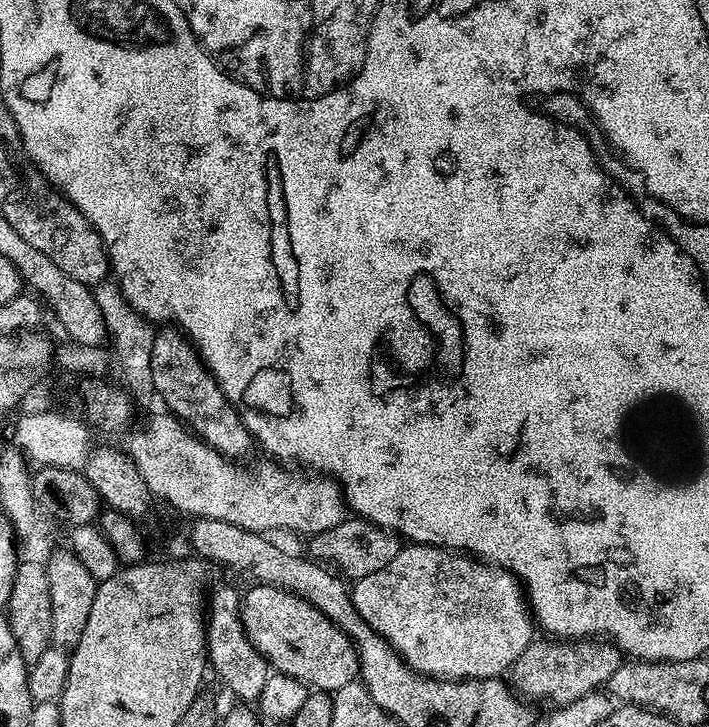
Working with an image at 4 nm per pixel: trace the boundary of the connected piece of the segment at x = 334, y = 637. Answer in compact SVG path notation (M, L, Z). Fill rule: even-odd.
M257 583L251 587L240 598L240 621L252 645L275 671L298 678L309 689L329 694L359 677L360 659L355 644L322 610L285 588Z

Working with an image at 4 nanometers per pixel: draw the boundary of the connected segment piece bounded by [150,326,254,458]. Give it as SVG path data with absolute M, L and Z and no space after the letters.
M172 326L164 328L152 337L152 353L150 354L150 374L152 375L151 391L160 395L167 411L175 416L193 436L199 436L205 444L209 444L215 452L229 458L240 458L254 448L252 435L240 421L226 394L218 386L218 382L208 371L200 355L188 342L183 332Z

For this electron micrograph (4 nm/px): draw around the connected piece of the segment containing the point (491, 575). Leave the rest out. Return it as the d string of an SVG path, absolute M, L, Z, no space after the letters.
M409 543L407 546L401 547L400 552L398 554L394 554L394 558L390 558L390 562L386 562L386 566L382 566L382 570L374 570L374 574L366 574L366 578L355 581L355 583L351 585L350 591L352 593L352 604L358 610L358 614L362 617L362 619L364 619L366 623L370 625L370 627L374 629L375 632L380 635L381 638L383 638L383 640L385 640L385 642L388 643L396 653L400 655L400 659L403 660L413 672L418 672L421 676L431 676L434 680L490 680L493 678L503 677L505 673L511 669L512 663L520 657L522 650L526 650L530 647L534 639L534 633L532 633L532 628L534 629L534 617L529 609L528 598L524 595L524 590L520 581L504 568L495 568L493 564L463 555L459 552L451 551L447 548L435 548L429 544Z

